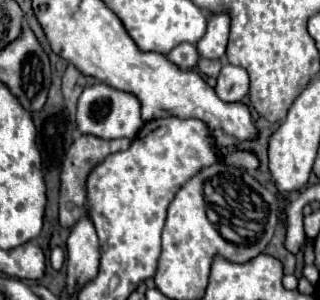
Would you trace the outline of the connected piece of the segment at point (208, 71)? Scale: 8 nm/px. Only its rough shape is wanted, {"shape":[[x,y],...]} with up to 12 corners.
{"shape":[[201,58],[197,68],[201,74],[219,74],[223,60]]}

